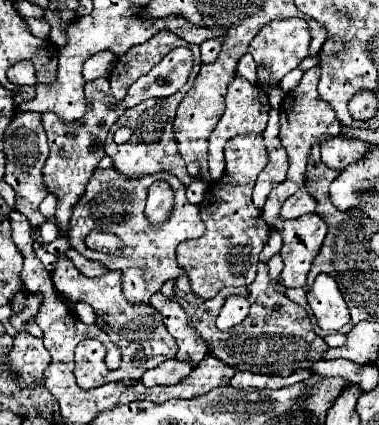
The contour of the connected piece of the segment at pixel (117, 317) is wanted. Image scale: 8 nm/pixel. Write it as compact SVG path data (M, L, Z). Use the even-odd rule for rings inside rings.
M59 254L57 256L57 268L51 274L55 288L71 298L71 300L85 300L93 306L97 318L97 326L109 334L111 342L121 350L123 360L121 366L117 370L113 370L111 374L103 374L101 378L97 374L87 374L85 376L85 384L87 388L95 388L95 386L103 386L107 382L119 382L119 380L139 380L143 376L145 370L159 366L161 362L175 358L177 354L177 340L167 332L161 314L151 306L151 304L131 304L129 300L125 300L123 296L123 274L119 270L109 272L107 276L99 276L99 278L87 278L83 276L73 262L65 256Z

